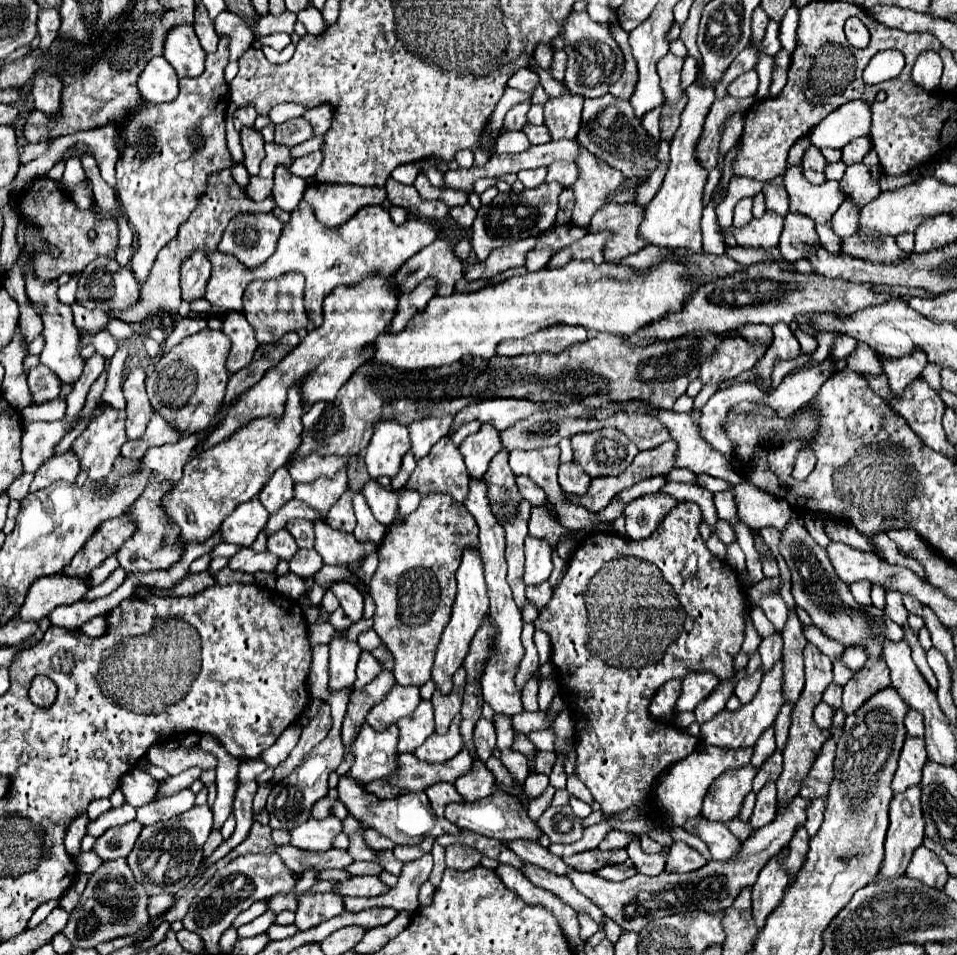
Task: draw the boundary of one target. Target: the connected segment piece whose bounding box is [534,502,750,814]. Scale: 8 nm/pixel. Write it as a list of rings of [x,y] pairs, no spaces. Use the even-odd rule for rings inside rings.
[[[678,502],[678,506],[674,506],[674,510],[670,510],[670,514],[666,514],[666,520],[662,520],[658,530],[654,530],[654,534],[650,538],[644,538],[644,540],[638,540],[638,542],[630,542],[630,540],[626,540],[626,538],[622,538],[622,536],[618,536],[614,532],[590,532],[590,534],[586,534],[578,542],[578,548],[574,550],[574,554],[570,556],[566,576],[558,584],[558,590],[554,590],[550,602],[540,610],[540,616],[534,620],[534,626],[544,630],[550,636],[554,666],[558,670],[570,674],[570,678],[562,678],[564,686],[560,686],[560,690],[568,698],[570,708],[574,706],[578,710],[580,720],[582,720],[582,724],[576,724],[576,742],[574,742],[576,776],[586,784],[586,788],[592,792],[594,800],[598,800],[602,804],[602,812],[606,812],[606,814],[616,814],[616,812],[626,810],[630,806],[650,804],[652,784],[658,778],[658,774],[662,774],[666,768],[670,768],[672,764],[676,764],[682,758],[686,758],[698,746],[698,738],[686,734],[684,730],[680,730],[680,728],[676,728],[672,724],[662,724],[662,722],[650,718],[648,704],[650,704],[652,696],[656,694],[656,690],[664,682],[668,682],[672,678],[684,678],[688,672],[694,672],[694,670],[714,672],[720,680],[730,680],[734,676],[734,672],[732,672],[732,656],[740,652],[750,606],[746,602],[746,594],[742,590],[742,584],[740,584],[740,578],[738,578],[736,570],[732,570],[724,560],[716,558],[706,548],[706,544],[704,544],[704,540],[702,540],[702,536],[698,532],[700,524],[702,524],[702,514],[700,514],[698,506],[694,502]]]

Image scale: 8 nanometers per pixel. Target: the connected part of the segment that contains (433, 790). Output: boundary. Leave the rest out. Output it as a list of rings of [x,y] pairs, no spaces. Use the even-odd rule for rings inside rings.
[[[434,784],[426,790],[426,796],[430,798],[432,810],[438,818],[444,818],[444,808],[450,802],[464,802],[464,798],[458,794],[454,784]]]

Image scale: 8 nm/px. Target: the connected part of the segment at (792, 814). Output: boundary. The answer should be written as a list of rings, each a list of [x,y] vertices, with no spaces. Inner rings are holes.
[[[796,796],[790,804],[785,804],[778,811],[776,819],[766,826],[755,831],[750,838],[746,838],[740,844],[740,850],[734,858],[726,862],[710,860],[700,870],[688,872],[688,874],[658,874],[658,876],[646,876],[636,874],[622,882],[610,882],[604,880],[592,872],[570,872],[568,878],[576,886],[578,892],[582,892],[586,898],[590,898],[596,906],[602,908],[604,916],[612,918],[620,928],[624,930],[636,930],[640,932],[648,922],[664,918],[668,914],[680,914],[684,910],[724,910],[732,906],[736,896],[742,888],[752,886],[758,878],[758,872],[764,868],[764,864],[780,852],[782,846],[790,842],[794,836],[794,830],[806,822],[806,798]]]

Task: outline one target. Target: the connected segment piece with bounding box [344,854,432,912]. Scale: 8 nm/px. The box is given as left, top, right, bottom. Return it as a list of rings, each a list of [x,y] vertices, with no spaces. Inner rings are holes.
[[[424,854],[422,858],[404,864],[398,884],[384,896],[374,898],[344,898],[344,906],[350,912],[362,912],[370,908],[394,908],[394,910],[418,910],[418,888],[428,880],[432,872],[432,854]]]

